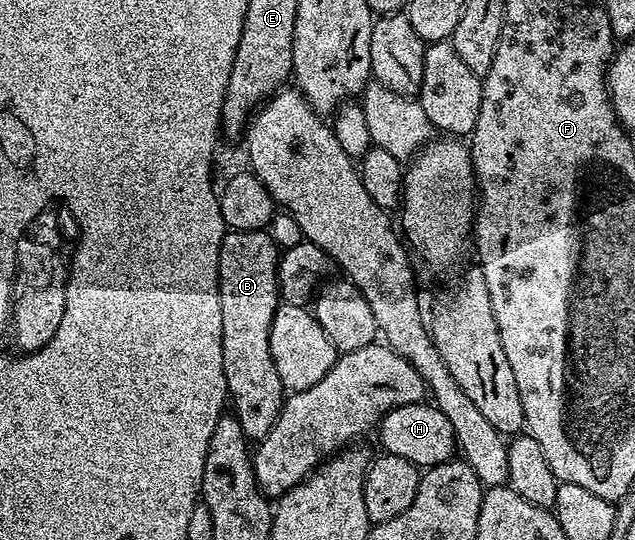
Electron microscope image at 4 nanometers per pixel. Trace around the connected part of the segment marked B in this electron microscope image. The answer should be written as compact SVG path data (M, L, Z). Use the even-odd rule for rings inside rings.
M235 229L226 232L219 247L219 303L223 307L223 375L229 388L228 400L237 422L250 442L262 441L279 415L287 391L281 386L279 371L271 359L271 323L279 304L277 258L279 248L265 229Z

